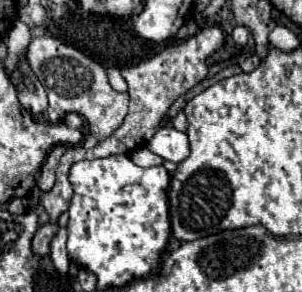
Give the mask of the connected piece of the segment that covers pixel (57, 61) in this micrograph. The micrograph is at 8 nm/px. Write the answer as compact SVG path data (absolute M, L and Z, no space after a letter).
M43 35L43 37L31 39L27 47L27 61L33 73L37 75L37 79L45 85L45 91L49 97L49 109L47 109L49 121L51 123L61 121L67 113L77 113L83 117L85 127L87 127L87 137L81 143L83 147L87 149L95 147L99 141L111 135L125 119L127 105L129 105L127 93L113 91L107 81L105 67L99 65L89 55L81 53L79 49L65 45L55 37Z

